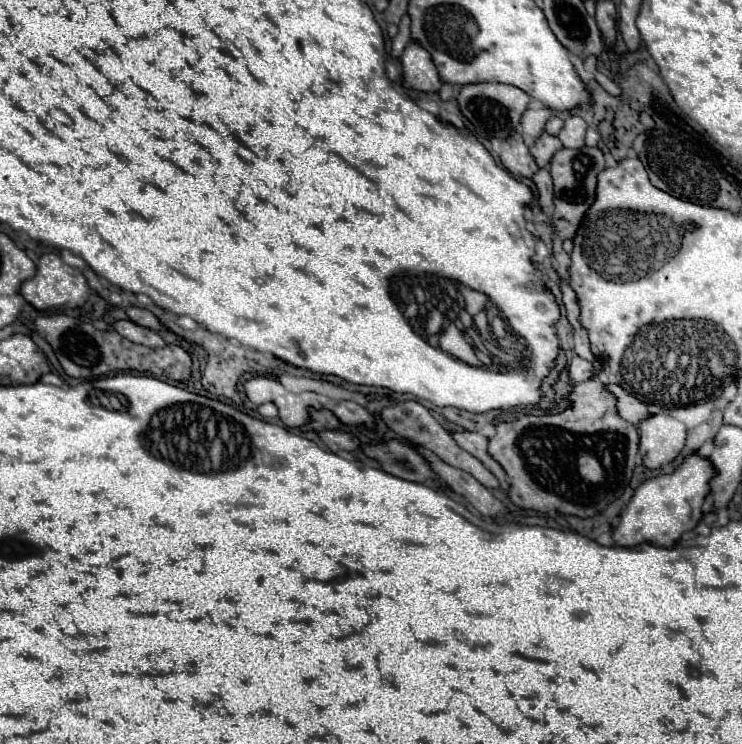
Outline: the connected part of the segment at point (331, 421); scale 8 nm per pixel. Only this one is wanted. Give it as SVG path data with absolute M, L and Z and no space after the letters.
M310 409L310 417L312 417L312 425L308 427L302 427L302 429L314 429L314 431L320 431L320 429L340 429L342 423L328 411L314 411Z

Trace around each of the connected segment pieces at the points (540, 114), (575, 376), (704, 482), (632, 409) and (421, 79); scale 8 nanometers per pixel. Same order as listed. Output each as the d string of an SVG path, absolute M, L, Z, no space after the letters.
M546 107L526 109L526 113L522 115L522 137L528 147L532 147L536 143L536 139L540 137L548 119L550 119L550 109L546 109Z
M576 355L576 357L572 359L572 363L568 365L568 371L570 371L570 379L572 379L574 383L586 381L586 379L590 379L590 377L594 375L592 365L588 365L588 361L586 361L586 359L580 359L578 355Z
M692 453L674 473L658 475L644 481L636 489L628 507L622 511L620 523L614 529L614 543L620 547L634 547L644 541L650 541L660 547L672 547L684 531L694 529L696 523L700 521L702 503L710 493L712 477L716 477L714 465L706 457Z
M600 373L600 381L602 381L604 385L610 385L610 393L614 393L614 395L618 397L618 413L620 413L626 421L638 425L638 421L642 421L642 419L646 419L646 417L650 415L644 403L640 403L638 399L634 399L632 395L628 395L622 387L610 383L608 377L606 377L606 373Z
M410 41L402 53L404 85L416 91L438 91L442 81L430 53L416 41Z

